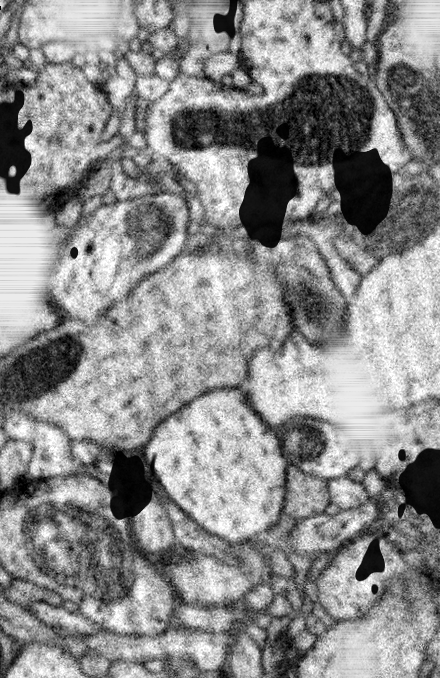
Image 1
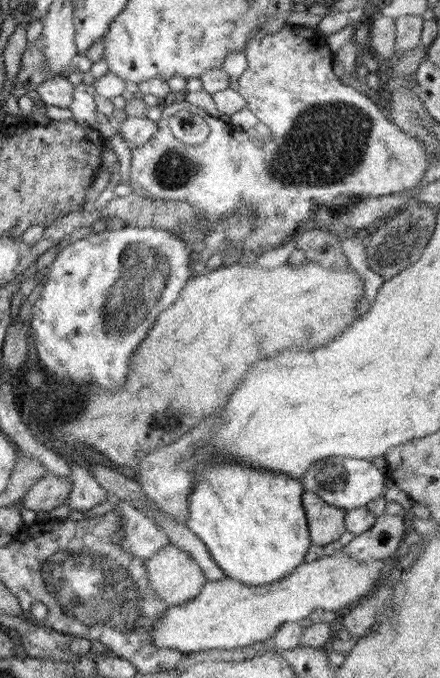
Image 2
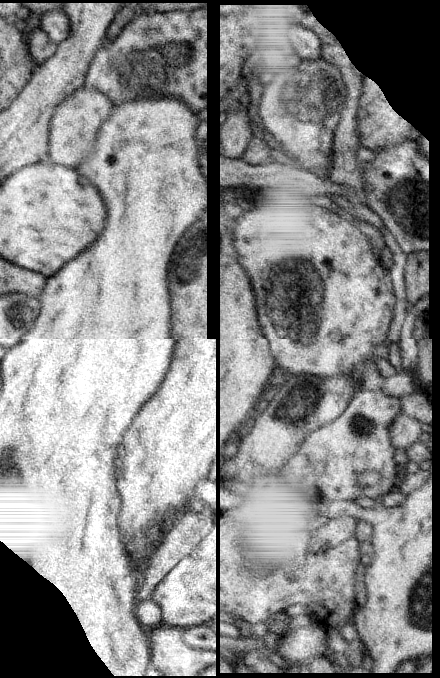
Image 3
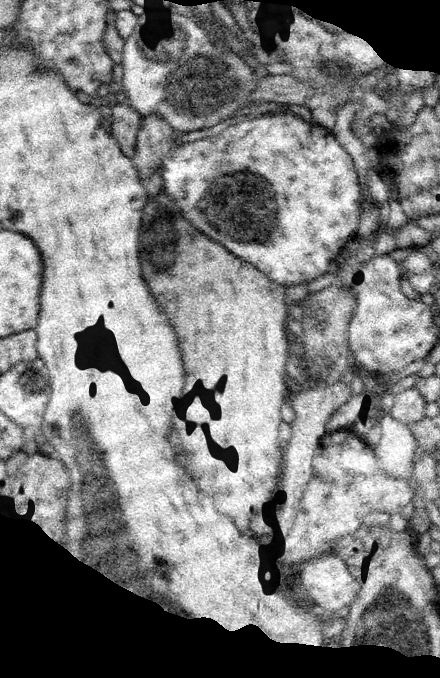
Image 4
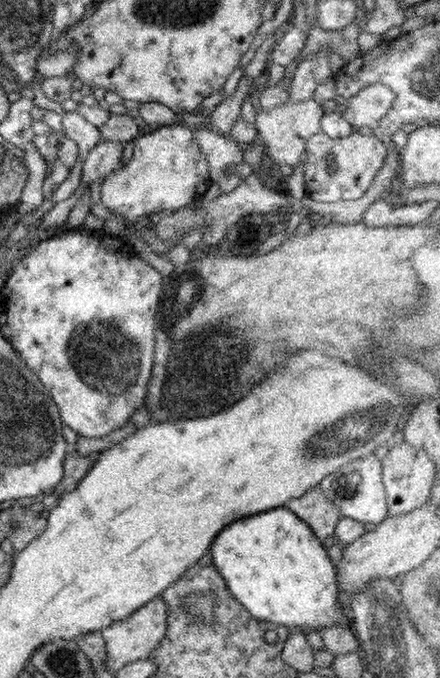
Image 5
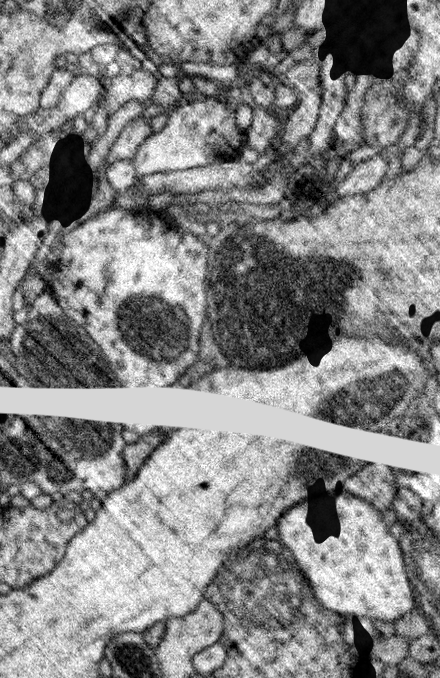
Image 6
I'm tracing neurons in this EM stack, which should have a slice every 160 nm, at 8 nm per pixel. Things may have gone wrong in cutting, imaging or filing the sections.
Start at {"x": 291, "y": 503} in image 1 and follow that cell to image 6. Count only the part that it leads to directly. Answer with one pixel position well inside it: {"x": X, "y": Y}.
{"x": 376, "y": 483}

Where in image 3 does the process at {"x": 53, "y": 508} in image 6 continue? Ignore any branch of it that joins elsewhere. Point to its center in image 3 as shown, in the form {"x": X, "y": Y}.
{"x": 194, "y": 55}

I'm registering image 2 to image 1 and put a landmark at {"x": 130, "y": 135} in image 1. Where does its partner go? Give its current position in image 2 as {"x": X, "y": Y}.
{"x": 125, "y": 174}

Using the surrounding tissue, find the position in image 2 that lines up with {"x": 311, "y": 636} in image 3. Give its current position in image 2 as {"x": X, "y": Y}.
{"x": 338, "y": 43}

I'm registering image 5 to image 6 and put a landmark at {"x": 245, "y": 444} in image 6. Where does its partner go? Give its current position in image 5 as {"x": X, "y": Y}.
{"x": 196, "y": 460}

